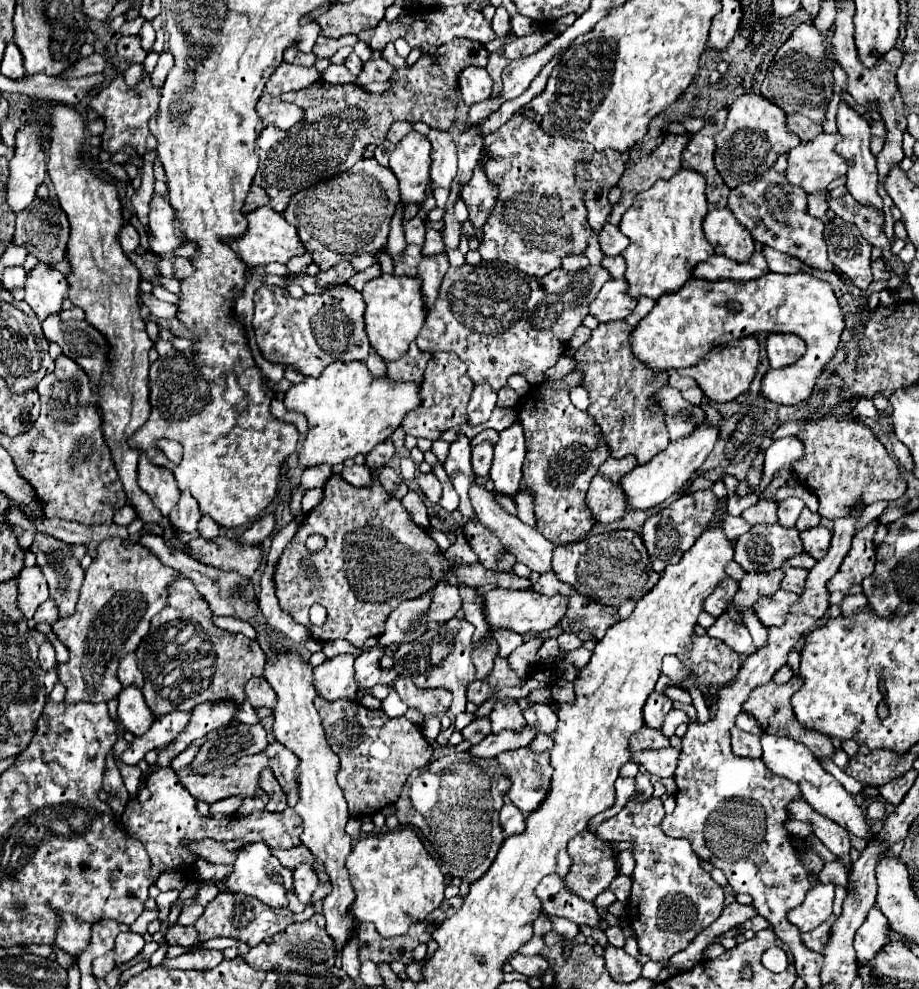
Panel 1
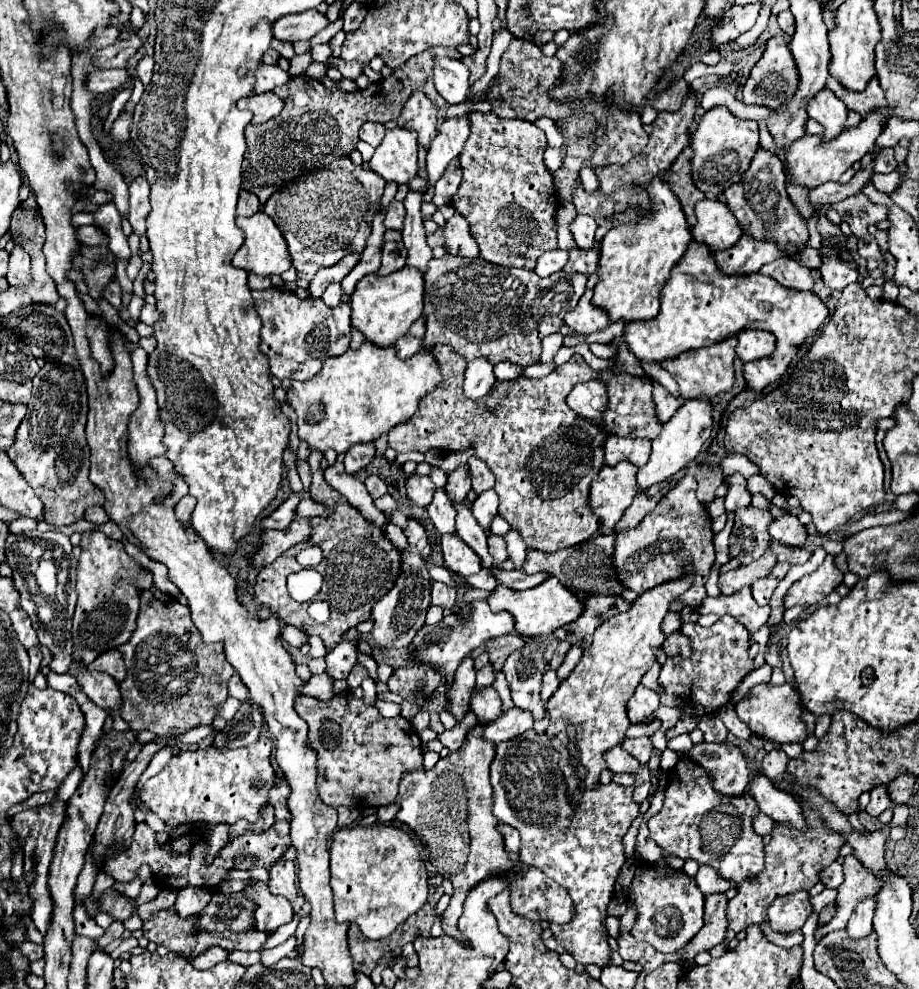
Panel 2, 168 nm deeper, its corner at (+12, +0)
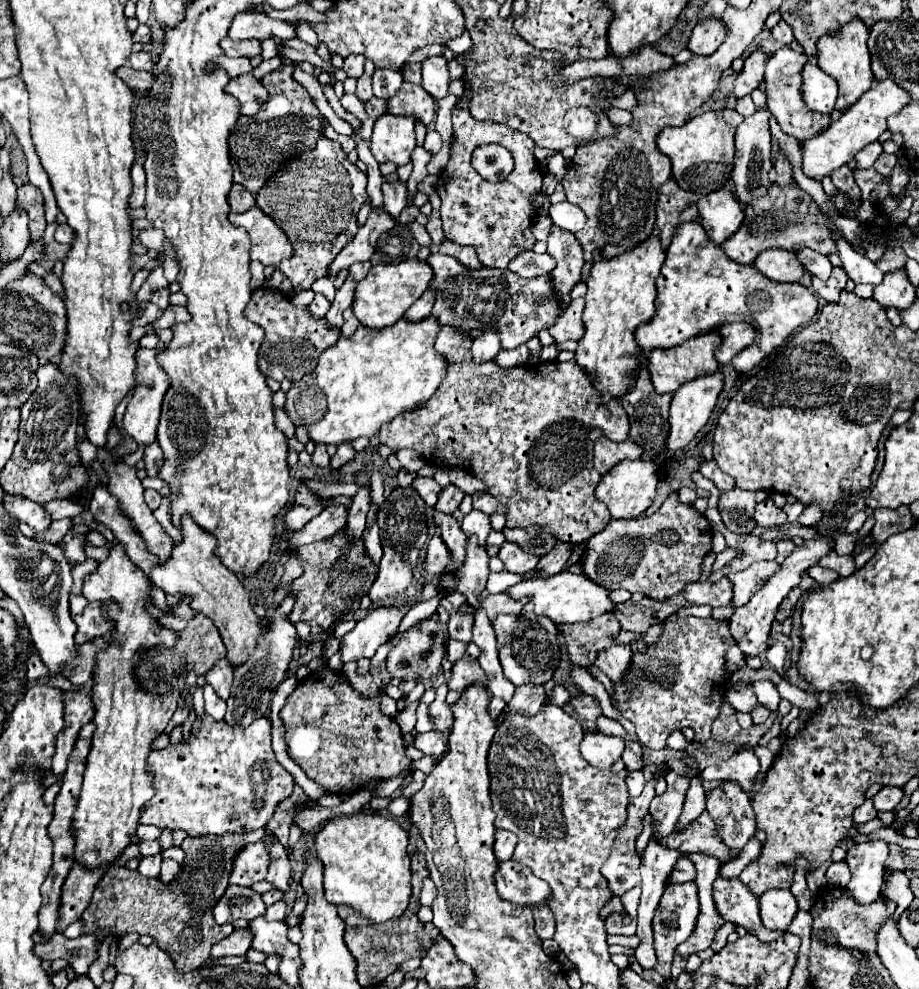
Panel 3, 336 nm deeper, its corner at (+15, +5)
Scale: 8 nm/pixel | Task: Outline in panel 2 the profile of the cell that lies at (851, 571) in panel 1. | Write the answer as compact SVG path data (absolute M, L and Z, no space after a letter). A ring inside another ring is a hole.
M827 556L825 562L811 574L803 576L801 580L797 580L785 594L785 608L791 606L811 606L811 604L819 604L821 600L827 598L827 594L831 590L835 590L839 586L839 582L843 582L843 572L837 570L837 566L833 564L835 556Z

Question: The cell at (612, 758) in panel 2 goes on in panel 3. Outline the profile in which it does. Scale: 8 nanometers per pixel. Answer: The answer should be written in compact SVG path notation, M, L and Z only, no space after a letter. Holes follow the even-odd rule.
M586 733L580 743L582 757L598 767L598 769L610 769L614 761L622 757L624 751L624 739L622 737L608 737L604 733Z

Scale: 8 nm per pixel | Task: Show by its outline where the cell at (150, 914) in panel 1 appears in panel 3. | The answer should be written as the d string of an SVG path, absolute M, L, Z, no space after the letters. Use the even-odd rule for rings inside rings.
M84 933L76 939L54 935L54 939L48 943L36 943L34 955L48 961L66 959L76 973L86 973L90 963L94 963L98 957L98 943L100 943L98 933Z

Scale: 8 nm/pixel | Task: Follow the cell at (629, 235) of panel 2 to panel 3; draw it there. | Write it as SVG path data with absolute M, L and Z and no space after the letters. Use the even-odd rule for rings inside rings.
M650 235L636 249L622 253L618 257L600 257L588 275L588 293L584 307L584 327L586 333L576 349L576 361L592 377L592 383L604 395L602 401L610 401L612 395L624 395L632 385L626 373L638 367L636 353L640 349L634 343L634 329L654 317L656 299L656 277L666 259L666 251L660 245L658 235Z

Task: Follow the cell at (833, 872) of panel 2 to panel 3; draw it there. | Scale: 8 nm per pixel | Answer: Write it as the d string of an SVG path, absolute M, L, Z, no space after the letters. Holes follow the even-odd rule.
M842 861L842 863L832 863L830 867L828 867L828 871L826 871L826 879L828 879L828 885L830 887L844 887L844 885L848 885L848 881L850 881L850 869L848 869L848 865Z

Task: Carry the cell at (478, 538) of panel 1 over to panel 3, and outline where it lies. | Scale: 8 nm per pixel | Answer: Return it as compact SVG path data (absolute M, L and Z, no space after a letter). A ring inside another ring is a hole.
M434 535L428 543L428 557L426 557L426 569L430 573L442 573L452 563L452 553L444 545L440 535Z

